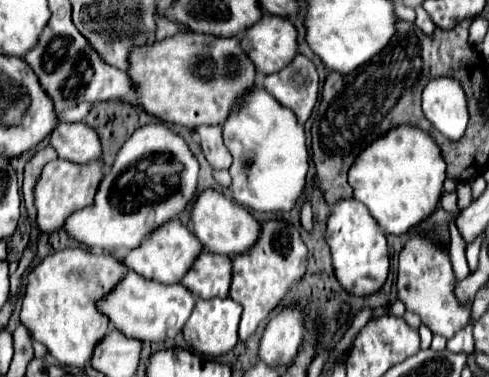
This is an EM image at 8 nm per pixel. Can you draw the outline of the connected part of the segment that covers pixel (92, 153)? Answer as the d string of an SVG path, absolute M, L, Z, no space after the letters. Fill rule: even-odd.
M75 122L75 124L59 124L51 134L51 146L57 150L59 158L71 160L75 164L87 164L91 160L101 158L101 142L93 128Z

